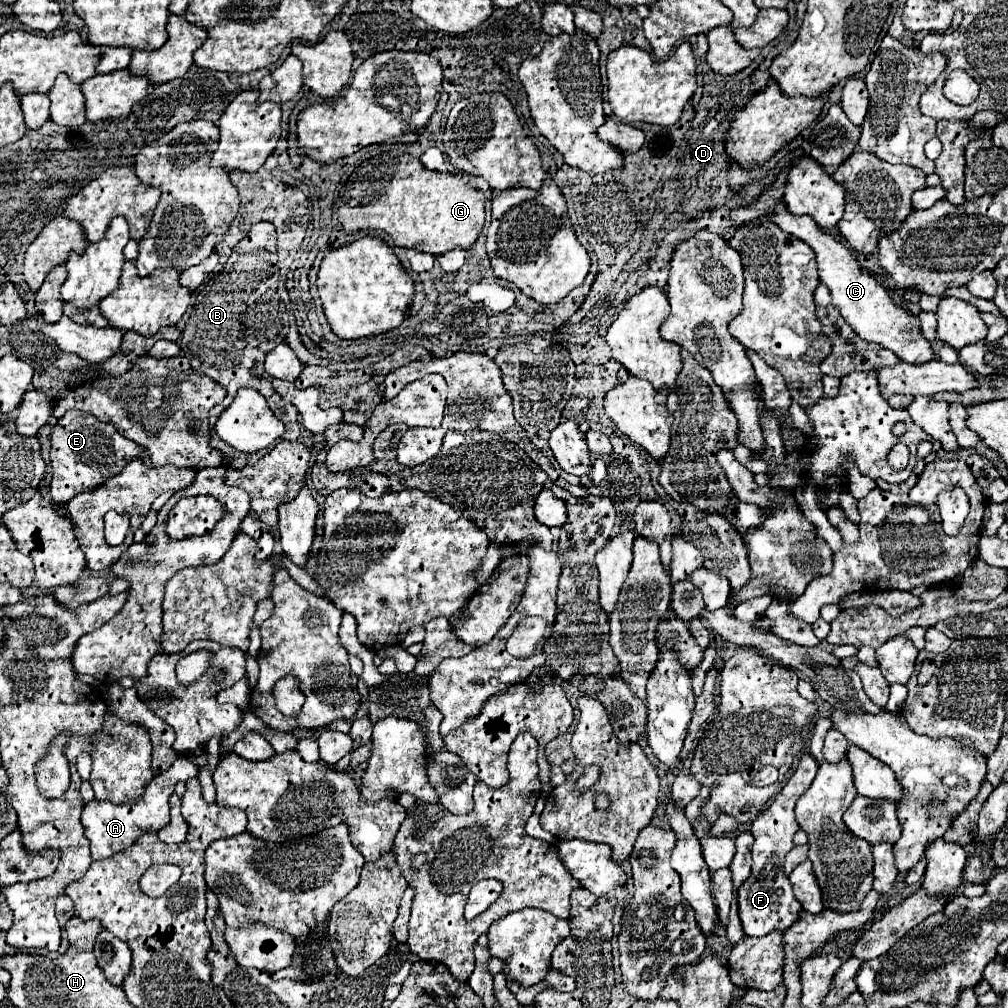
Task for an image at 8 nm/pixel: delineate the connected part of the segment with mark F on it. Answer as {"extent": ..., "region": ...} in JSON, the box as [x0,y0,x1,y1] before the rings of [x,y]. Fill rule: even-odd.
{"extent":[739,753,817,937],"region":[[[807,753],[801,757],[799,767],[795,769],[789,783],[777,793],[777,797],[771,801],[769,809],[765,809],[753,823],[751,823],[751,835],[755,837],[753,843],[753,871],[751,877],[741,885],[739,889],[739,917],[745,927],[745,933],[749,937],[763,937],[771,931],[787,931],[795,921],[799,921],[799,915],[803,911],[801,903],[795,899],[791,881],[787,879],[783,871],[783,859],[793,849],[793,835],[797,833],[799,825],[795,821],[795,803],[797,799],[809,789],[817,773],[817,761]]]}

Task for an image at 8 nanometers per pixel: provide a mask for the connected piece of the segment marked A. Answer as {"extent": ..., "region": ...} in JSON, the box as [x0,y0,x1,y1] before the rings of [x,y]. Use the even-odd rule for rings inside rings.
{"extent":[81,757,199,859],"region":[[[179,757],[169,771],[159,773],[153,777],[153,781],[145,787],[145,795],[137,803],[125,803],[125,805],[115,805],[111,801],[91,801],[85,805],[81,823],[85,827],[85,837],[91,843],[91,855],[93,859],[107,859],[117,851],[127,849],[133,845],[143,833],[157,833],[169,823],[169,797],[173,795],[173,787],[177,781],[187,781],[191,777],[199,775],[199,767],[191,763],[187,757]]]}

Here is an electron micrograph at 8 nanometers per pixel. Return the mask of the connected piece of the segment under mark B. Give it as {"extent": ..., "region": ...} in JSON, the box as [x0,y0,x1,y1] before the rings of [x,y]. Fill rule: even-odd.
{"extent":[177,221,303,469],"region":[[[261,221],[253,225],[251,231],[245,235],[245,239],[235,245],[223,269],[217,275],[213,275],[207,285],[199,287],[193,293],[189,319],[181,339],[177,341],[177,345],[181,347],[181,353],[189,359],[191,367],[195,371],[201,371],[203,375],[209,375],[227,391],[226,398],[215,405],[209,414],[210,445],[223,453],[225,467],[233,467],[233,469],[245,467],[254,460],[254,456],[229,447],[217,437],[214,424],[219,415],[231,405],[239,389],[247,385],[251,385],[251,388],[256,389],[266,398],[271,411],[287,427],[287,433],[282,435],[281,439],[297,441],[299,437],[299,413],[291,403],[287,403],[273,391],[271,377],[263,371],[265,355],[287,339],[291,321],[297,321],[295,319],[299,317],[297,311],[301,311],[297,303],[303,305],[303,301],[291,301],[291,299],[283,301],[277,291],[279,267],[277,267],[275,243],[277,243],[277,233],[271,223]]]}

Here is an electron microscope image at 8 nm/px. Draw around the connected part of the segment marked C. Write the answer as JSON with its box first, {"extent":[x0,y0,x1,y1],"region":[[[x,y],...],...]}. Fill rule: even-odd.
{"extent":[773,203,933,363],"region":[[[785,203],[777,205],[773,217],[775,217],[775,223],[785,233],[789,233],[789,235],[805,241],[815,251],[815,255],[817,255],[817,267],[819,267],[819,281],[829,287],[835,307],[839,307],[843,319],[851,325],[851,329],[861,339],[865,339],[869,343],[877,343],[877,345],[893,351],[905,363],[927,363],[927,361],[933,359],[931,345],[929,345],[927,339],[923,339],[923,333],[921,333],[921,327],[919,327],[919,319],[913,313],[897,307],[891,301],[891,297],[885,291],[885,287],[879,285],[869,275],[869,271],[865,271],[857,263],[857,259],[851,255],[849,249],[845,249],[839,241],[835,241],[825,231],[821,231],[817,227],[817,223],[809,215],[803,215],[803,217],[791,215],[787,211]]]}

